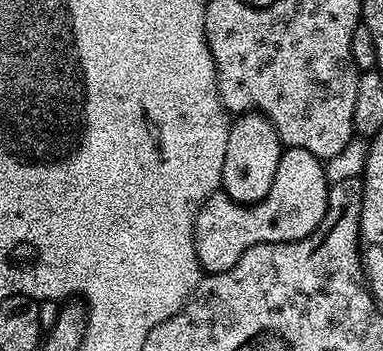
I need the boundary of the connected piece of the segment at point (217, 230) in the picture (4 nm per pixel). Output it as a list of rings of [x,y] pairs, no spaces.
[[[302,147],[285,148],[280,154],[278,171],[270,191],[253,205],[239,205],[223,191],[211,193],[196,213],[192,238],[196,244],[196,260],[203,272],[224,273],[250,247],[262,243],[297,241],[313,233],[320,226],[328,209],[329,182],[321,158],[302,151]]]

